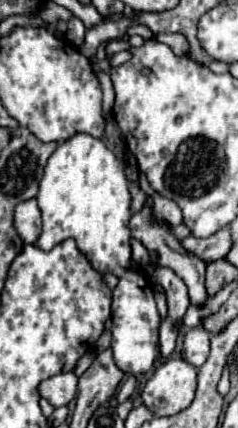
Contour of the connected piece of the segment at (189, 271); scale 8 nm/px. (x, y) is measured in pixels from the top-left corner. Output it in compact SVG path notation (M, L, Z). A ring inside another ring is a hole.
M144 205L142 211L138 211L132 219L130 219L130 231L132 231L132 237L138 239L148 251L156 251L160 258L157 263L158 266L167 266L170 269L174 269L182 281L186 283L188 287L188 295L190 295L190 303L196 305L196 307L202 307L210 297L206 293L206 287L204 287L204 265L202 265L202 259L188 253L182 243L174 237L174 229L170 223L166 221L158 221L154 217L154 211L152 211L152 205Z

